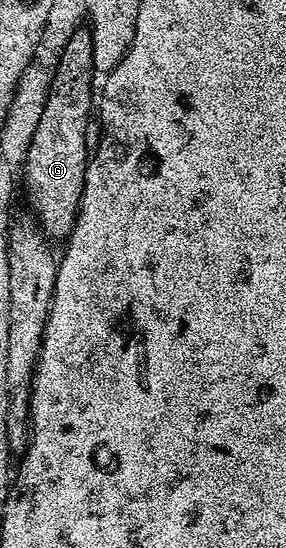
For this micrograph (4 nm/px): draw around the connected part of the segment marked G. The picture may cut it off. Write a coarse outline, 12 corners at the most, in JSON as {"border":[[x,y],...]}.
{"border":[[93,31],[62,43],[26,150],[51,240],[78,220],[95,110]]}

